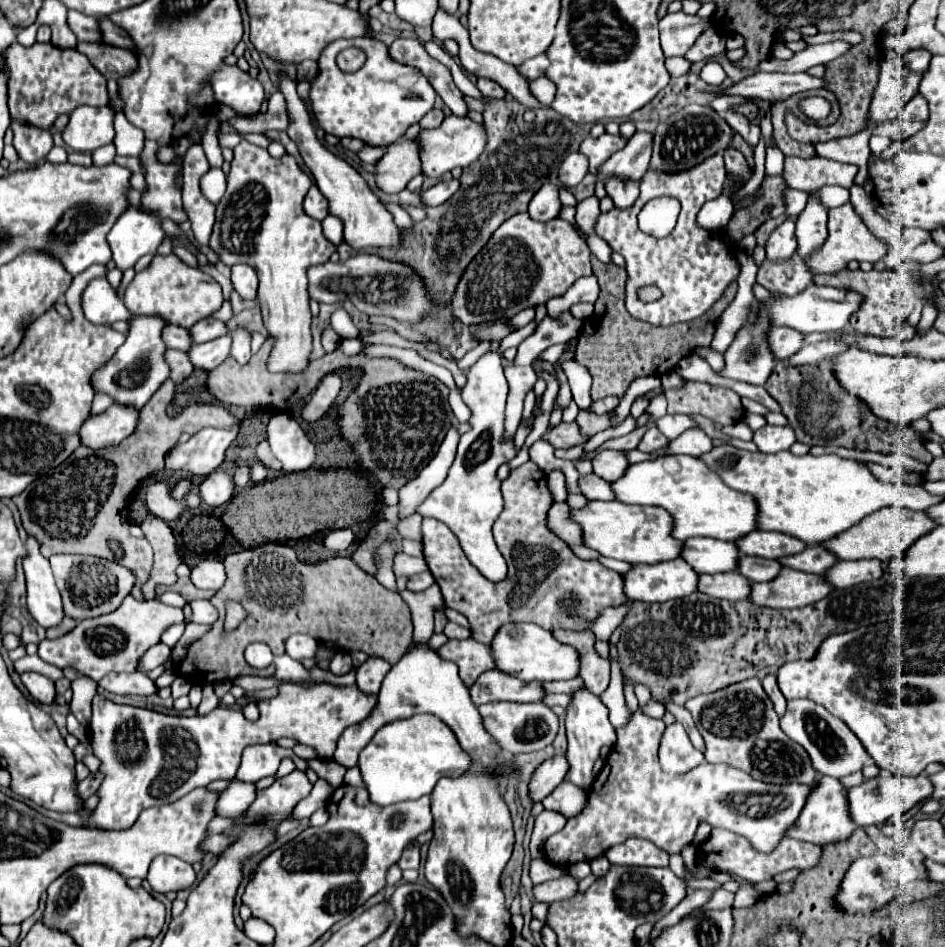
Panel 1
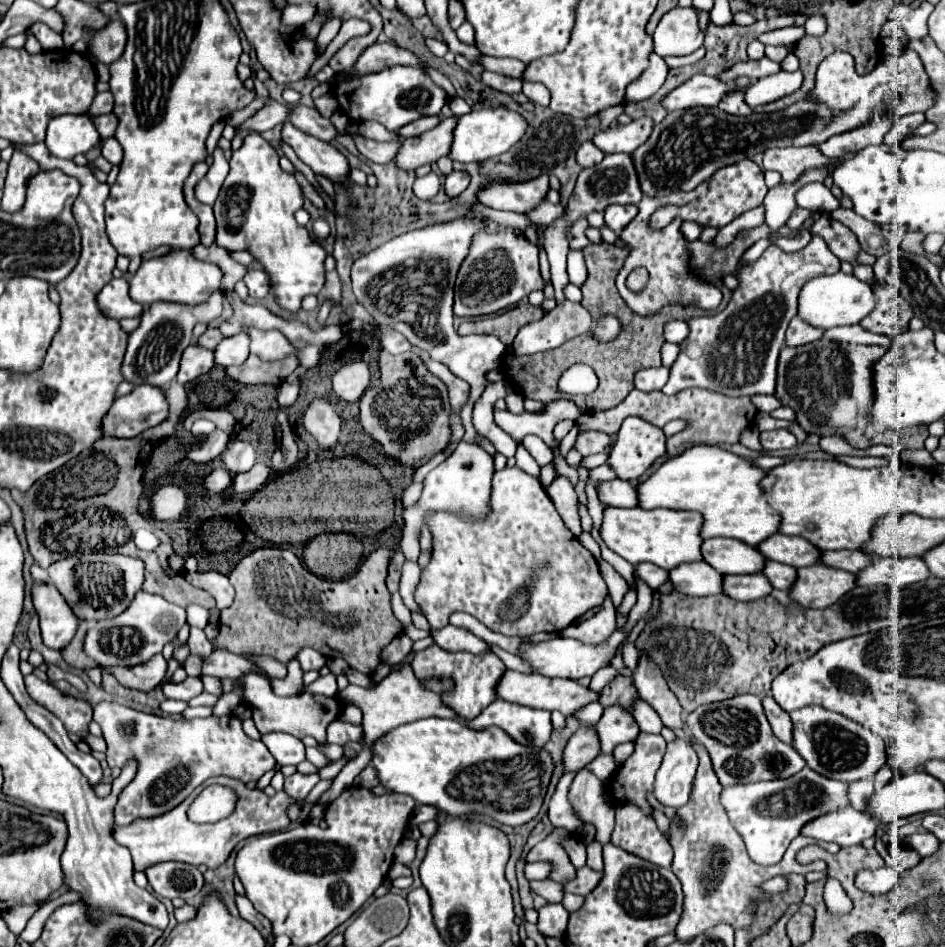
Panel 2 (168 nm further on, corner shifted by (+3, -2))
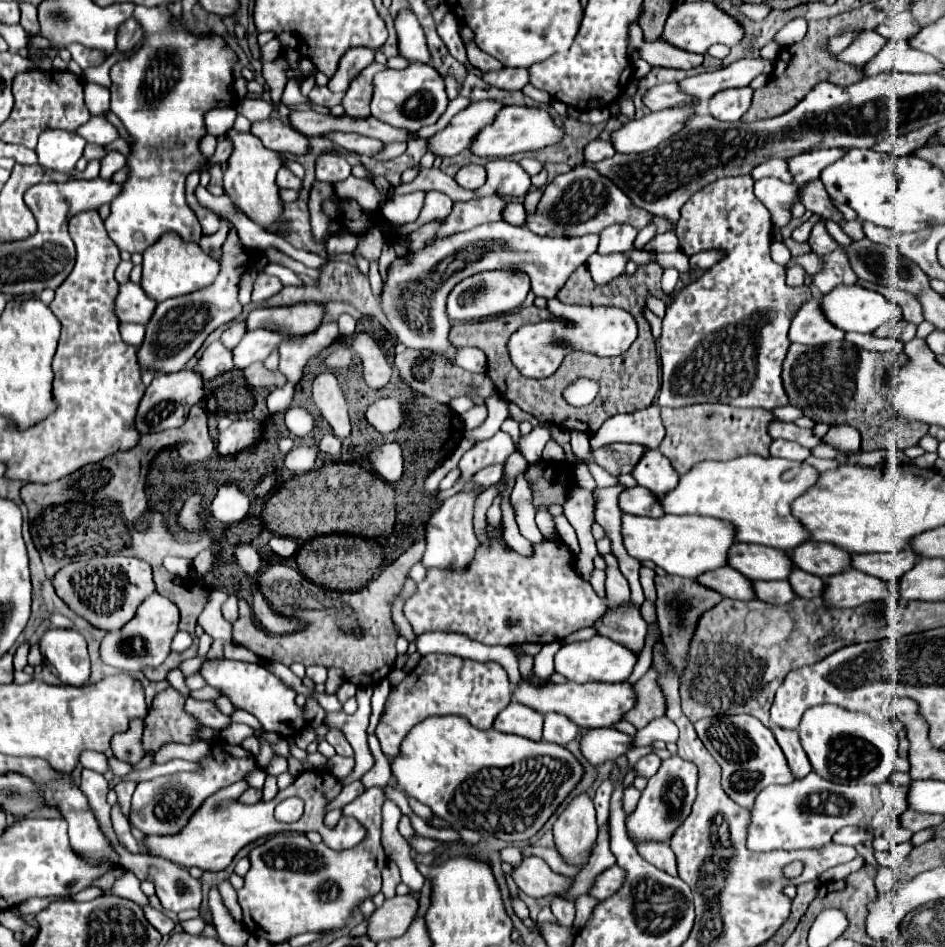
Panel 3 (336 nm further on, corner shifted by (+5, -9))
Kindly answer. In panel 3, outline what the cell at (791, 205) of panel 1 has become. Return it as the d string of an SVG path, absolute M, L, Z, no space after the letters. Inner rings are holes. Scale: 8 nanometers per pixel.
M701 251L693 257L689 257L689 269L697 271L697 269L709 269L711 265L715 265L719 259L723 257L721 251Z

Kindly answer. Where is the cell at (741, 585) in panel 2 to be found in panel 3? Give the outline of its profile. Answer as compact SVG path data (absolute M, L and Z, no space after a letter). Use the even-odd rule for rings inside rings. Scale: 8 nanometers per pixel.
M755 581L753 585L757 599L767 603L789 603L797 597L787 581Z

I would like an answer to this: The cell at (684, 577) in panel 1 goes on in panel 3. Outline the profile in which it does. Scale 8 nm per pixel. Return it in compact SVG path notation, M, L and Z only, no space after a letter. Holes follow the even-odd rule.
M721 567L721 569L715 569L715 571L703 573L699 577L699 583L719 591L723 597L743 599L743 601L755 599L753 581L747 579L743 573L735 571L733 567Z

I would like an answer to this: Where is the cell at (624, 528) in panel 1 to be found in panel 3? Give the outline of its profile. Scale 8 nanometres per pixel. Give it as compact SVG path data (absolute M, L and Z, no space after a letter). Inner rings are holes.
M623 515L623 543L631 557L639 561L653 561L657 567L665 569L671 575L681 577L699 577L701 573L715 571L723 565L727 565L727 551L735 543L735 525L715 519L715 517L699 517L699 515L663 515L659 519L653 517L635 517L635 515Z

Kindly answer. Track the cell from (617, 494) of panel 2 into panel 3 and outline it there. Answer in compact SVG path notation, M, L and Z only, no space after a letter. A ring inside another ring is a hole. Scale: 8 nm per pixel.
M645 487L625 489L619 495L619 507L623 513L631 513L631 515L645 515L645 517L665 515L659 497L651 495L651 491L647 491Z

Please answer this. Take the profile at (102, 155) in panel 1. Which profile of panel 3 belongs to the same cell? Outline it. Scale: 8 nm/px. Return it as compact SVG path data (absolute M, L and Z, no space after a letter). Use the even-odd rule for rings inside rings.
M109 151L109 153L105 155L105 159L101 161L101 177L103 177L103 179L111 179L113 173L119 171L119 169L125 165L125 161L127 161L127 157L125 157L123 153L119 153L119 151Z

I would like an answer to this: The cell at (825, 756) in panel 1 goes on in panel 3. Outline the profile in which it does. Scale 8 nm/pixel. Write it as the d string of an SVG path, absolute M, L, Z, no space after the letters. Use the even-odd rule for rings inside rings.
M815 705L805 711L797 733L813 771L833 783L883 783L895 771L897 735L861 711Z

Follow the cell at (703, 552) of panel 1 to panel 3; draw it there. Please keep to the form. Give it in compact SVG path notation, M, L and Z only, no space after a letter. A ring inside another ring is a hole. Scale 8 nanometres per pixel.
M735 543L731 547L729 565L753 581L787 579L795 569L787 551L779 551L765 545L749 545L749 543Z

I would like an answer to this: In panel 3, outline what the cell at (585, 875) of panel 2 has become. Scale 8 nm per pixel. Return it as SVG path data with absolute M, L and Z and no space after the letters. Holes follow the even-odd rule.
M613 865L595 879L589 895L595 899L601 899L601 901L609 899L611 895L615 895L619 891L619 887L623 885L623 879L625 879L625 871L619 865Z

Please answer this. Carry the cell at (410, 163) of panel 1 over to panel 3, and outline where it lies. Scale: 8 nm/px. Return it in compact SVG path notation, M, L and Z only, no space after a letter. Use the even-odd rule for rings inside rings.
M473 101L467 109L459 111L443 131L429 139L429 151L433 151L437 157L461 153L463 149L471 147L475 135L483 127L493 123L501 109L503 103L499 101Z

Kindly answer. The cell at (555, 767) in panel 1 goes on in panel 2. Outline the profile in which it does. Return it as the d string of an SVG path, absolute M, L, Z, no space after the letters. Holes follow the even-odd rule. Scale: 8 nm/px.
M581 726L567 742L563 750L563 768L565 772L581 770L599 754L599 738L595 726Z

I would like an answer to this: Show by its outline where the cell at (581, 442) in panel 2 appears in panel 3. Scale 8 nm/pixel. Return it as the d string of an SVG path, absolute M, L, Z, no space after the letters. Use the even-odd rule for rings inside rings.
M611 443L593 451L593 459L607 469L611 475L631 473L639 457L647 451L647 447L639 447L633 443Z

